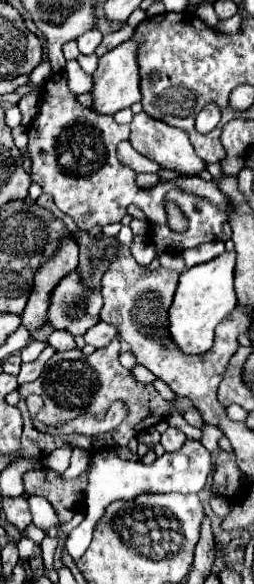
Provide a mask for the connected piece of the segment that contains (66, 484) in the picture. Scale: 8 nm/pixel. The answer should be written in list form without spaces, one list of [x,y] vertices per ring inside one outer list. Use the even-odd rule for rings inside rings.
[[[41,468],[41,470],[31,470],[23,476],[23,486],[27,494],[39,494],[37,496],[45,496],[55,510],[59,512],[59,516],[63,520],[69,520],[75,506],[83,502],[83,492],[87,486],[87,476],[81,474],[77,478],[63,478],[61,474],[57,474],[55,470],[49,468]]]

